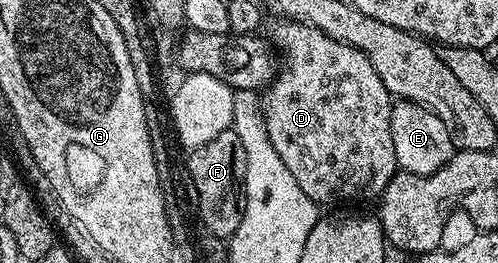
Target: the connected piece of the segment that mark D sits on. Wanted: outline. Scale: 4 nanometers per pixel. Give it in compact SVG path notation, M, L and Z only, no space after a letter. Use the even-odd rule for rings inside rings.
M280 19L273 27L270 39L281 53L282 62L276 78L263 94L262 116L270 141L282 163L289 168L290 175L297 180L306 196L321 206L348 201L369 188L374 195L382 193L398 171L390 132L393 102L370 59L353 45L330 39L316 27L300 21Z

